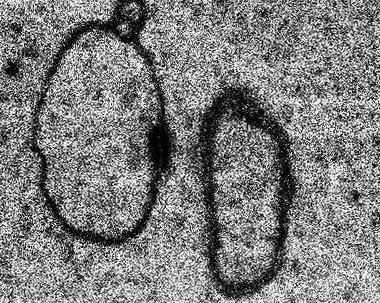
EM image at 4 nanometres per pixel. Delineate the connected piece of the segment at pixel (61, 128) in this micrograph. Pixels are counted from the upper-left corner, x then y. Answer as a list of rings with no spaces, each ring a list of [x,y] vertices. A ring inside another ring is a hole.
[[[109,26],[103,27],[87,27],[87,29],[79,31],[78,34],[64,46],[62,53],[58,57],[58,61],[51,64],[47,70],[44,84],[43,95],[40,98],[40,109],[38,113],[38,133],[34,136],[34,145],[40,157],[62,157],[62,175],[46,175],[48,189],[47,191],[53,195],[54,204],[57,213],[62,218],[63,223],[71,231],[78,232],[80,235],[87,235],[89,238],[95,239],[120,239],[129,235],[140,227],[145,219],[146,213],[152,215],[152,207],[156,207],[156,191],[160,191],[160,179],[164,179],[164,171],[168,171],[168,159],[172,159],[172,135],[168,135],[168,119],[171,114],[167,112],[167,105],[162,102],[159,107],[138,107],[138,117],[122,117],[122,129],[106,129],[106,145],[92,145],[92,79],[153,79],[154,73],[152,67],[147,62],[147,57],[137,45],[133,38],[120,35],[112,30]],[[122,65],[128,65],[128,71],[132,71],[132,75],[126,75],[126,71],[118,71],[122,69]]]

